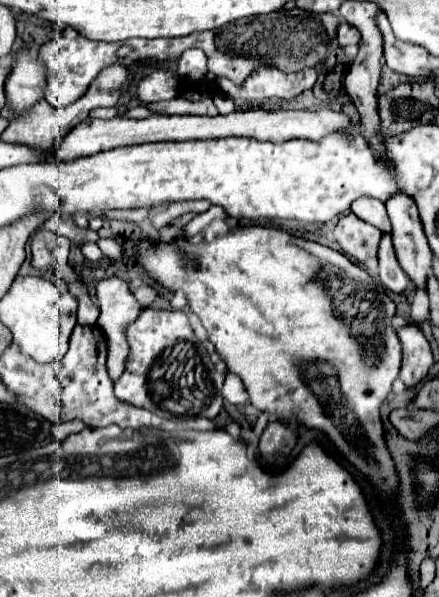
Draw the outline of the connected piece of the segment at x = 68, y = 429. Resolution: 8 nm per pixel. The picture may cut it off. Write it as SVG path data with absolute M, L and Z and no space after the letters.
M72 419L72 421L64 421L64 423L55 424L52 427L52 436L54 440L62 441L66 439L70 433L78 433L84 429L84 423L80 423L80 419Z

